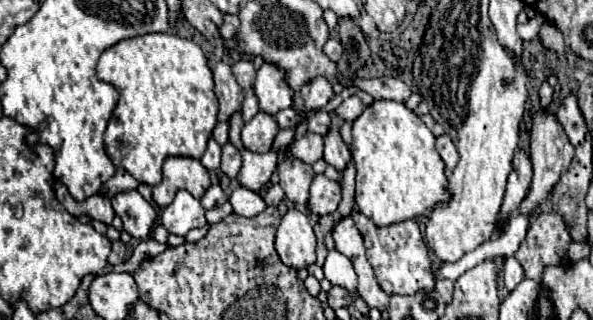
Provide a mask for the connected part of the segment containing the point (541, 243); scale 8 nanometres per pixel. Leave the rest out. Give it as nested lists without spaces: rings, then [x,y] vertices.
[[[540,213],[536,221],[530,223],[528,235],[516,251],[516,259],[522,263],[526,277],[542,281],[542,271],[546,265],[566,263],[568,259],[570,231],[558,213]]]

